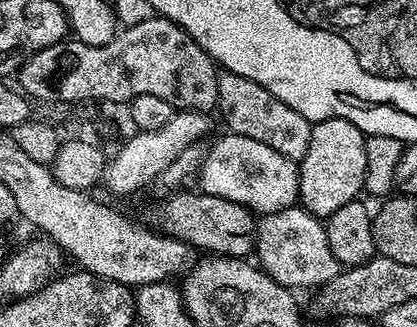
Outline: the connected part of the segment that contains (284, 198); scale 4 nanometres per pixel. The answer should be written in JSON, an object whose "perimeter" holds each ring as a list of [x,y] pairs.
{"perimeter":[[[224,133],[208,153],[206,151],[206,158],[199,166],[199,179],[199,190],[205,195],[241,203],[253,213],[281,211],[297,206],[300,197],[300,173],[297,164],[270,145],[256,141],[254,137]]]}

